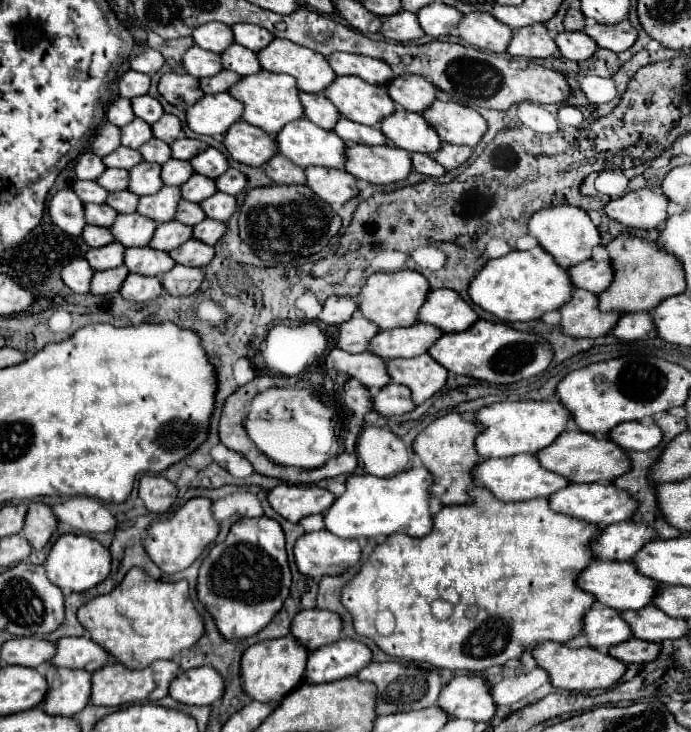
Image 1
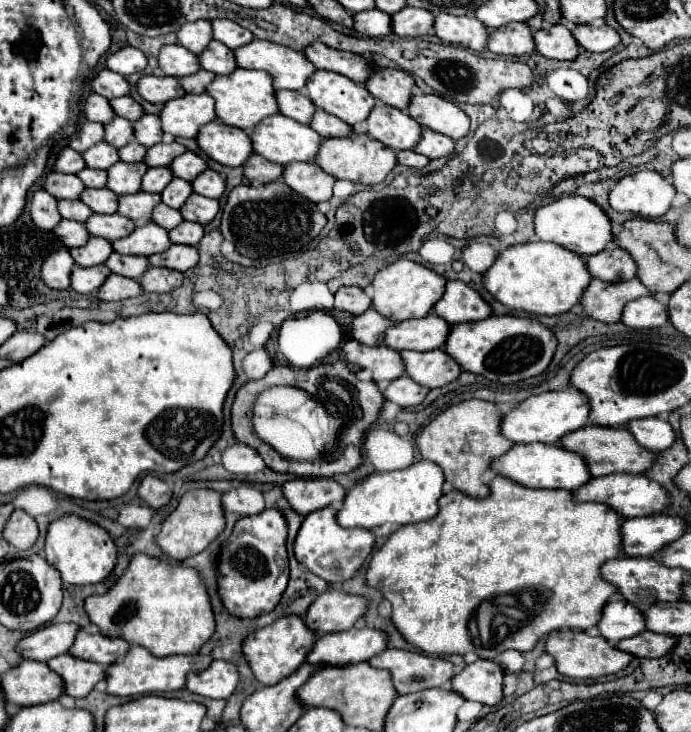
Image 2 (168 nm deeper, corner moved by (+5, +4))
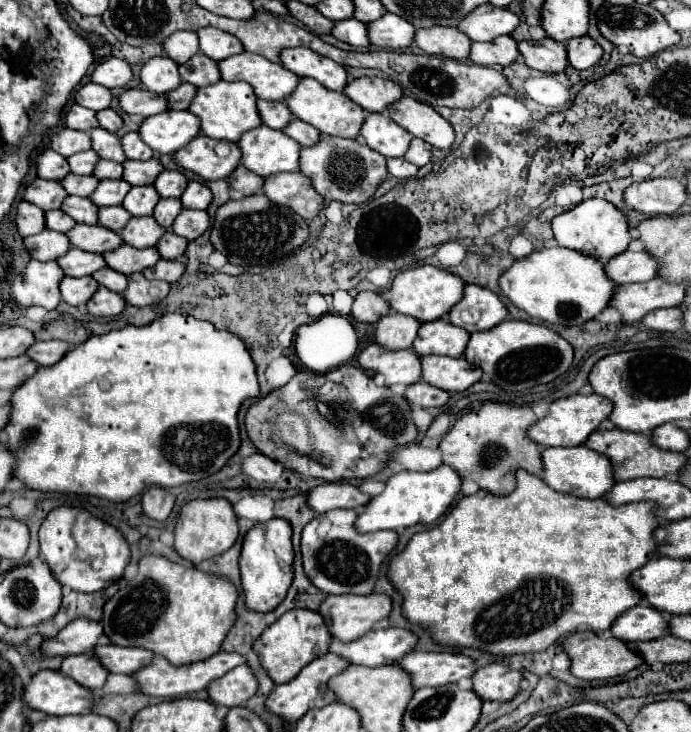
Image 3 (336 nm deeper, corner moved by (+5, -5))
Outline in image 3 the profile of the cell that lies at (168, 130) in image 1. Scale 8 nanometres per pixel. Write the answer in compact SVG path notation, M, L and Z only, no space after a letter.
M126 133L122 139L122 149L124 149L124 155L126 159L136 159L136 161L148 161L154 157L154 151L144 147L144 141L140 139L138 133Z

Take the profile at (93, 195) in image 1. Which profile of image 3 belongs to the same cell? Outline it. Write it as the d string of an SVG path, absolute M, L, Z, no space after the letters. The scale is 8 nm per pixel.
M36 177L26 185L22 199L38 205L42 211L50 211L50 209L60 209L60 203L66 199L66 195L68 193L60 189L58 181L46 181Z

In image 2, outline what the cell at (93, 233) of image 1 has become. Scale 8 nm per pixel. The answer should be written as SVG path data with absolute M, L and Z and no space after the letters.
M62 220L60 226L56 226L54 234L68 246L68 248L74 248L74 246L84 246L90 238L90 232L86 230L84 224L76 222L76 220Z

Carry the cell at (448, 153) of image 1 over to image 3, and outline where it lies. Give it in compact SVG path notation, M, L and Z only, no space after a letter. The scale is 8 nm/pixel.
M412 139L404 159L408 159L410 163L414 163L418 167L424 167L432 159L432 147L428 147L428 143L424 143L420 139Z

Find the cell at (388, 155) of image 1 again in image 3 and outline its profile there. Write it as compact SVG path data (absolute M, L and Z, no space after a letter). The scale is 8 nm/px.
M320 135L318 143L312 147L300 149L300 173L310 177L312 187L326 201L342 201L342 203L366 203L378 189L378 185L388 177L386 159L372 151L366 143L356 139L342 139L332 135Z

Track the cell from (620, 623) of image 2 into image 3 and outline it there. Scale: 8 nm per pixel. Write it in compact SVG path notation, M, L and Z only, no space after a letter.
M636 605L618 617L610 631L614 637L626 643L650 641L668 633L668 621L668 615L664 615L662 611L648 605Z

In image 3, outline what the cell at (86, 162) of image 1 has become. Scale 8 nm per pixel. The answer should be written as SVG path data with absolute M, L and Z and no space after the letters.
M46 149L42 151L38 157L36 157L36 175L42 177L42 179L54 179L54 177L64 177L68 171L68 161L58 155L56 151L52 149Z

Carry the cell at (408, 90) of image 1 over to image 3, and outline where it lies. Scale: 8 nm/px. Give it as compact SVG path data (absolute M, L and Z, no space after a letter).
M358 77L344 87L344 93L358 103L364 111L386 111L396 99L402 97L398 83L382 77Z

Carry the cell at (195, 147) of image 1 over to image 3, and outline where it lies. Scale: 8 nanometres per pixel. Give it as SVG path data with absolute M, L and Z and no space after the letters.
M156 157L150 159L150 161L124 161L122 165L124 165L122 179L128 181L132 187L152 185L156 175L164 169Z

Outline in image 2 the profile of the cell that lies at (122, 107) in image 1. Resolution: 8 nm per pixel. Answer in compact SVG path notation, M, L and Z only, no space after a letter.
M90 94L86 98L84 114L86 114L88 120L100 122L100 124L106 124L108 120L112 120L116 116L116 112L110 106L110 100L106 100L104 96L98 96L98 94Z

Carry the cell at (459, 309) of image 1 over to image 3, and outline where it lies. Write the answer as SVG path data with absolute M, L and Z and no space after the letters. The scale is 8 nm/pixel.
M466 285L464 299L448 313L448 321L458 327L474 331L492 329L508 317L506 305L496 293L480 285Z

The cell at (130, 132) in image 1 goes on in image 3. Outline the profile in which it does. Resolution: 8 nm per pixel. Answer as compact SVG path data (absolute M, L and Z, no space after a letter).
M102 127L90 129L90 139L92 139L92 149L98 153L100 159L110 159L116 163L124 163L124 151L120 151L120 139L104 131Z

